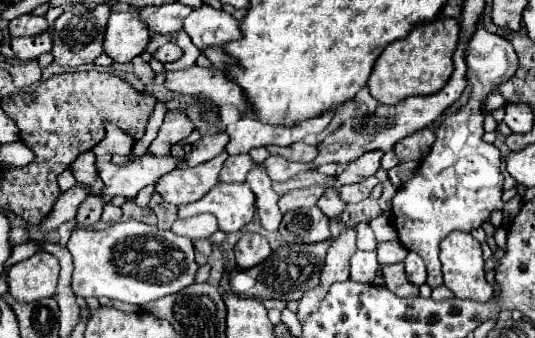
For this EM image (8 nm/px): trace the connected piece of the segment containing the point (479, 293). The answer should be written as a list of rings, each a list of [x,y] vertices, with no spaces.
[[[462,231],[450,233],[440,243],[440,261],[442,261],[442,273],[444,273],[444,285],[458,297],[458,299],[470,299],[478,303],[486,303],[492,299],[492,287],[486,281],[484,275],[484,259],[482,259],[482,247],[480,243],[470,235]]]

